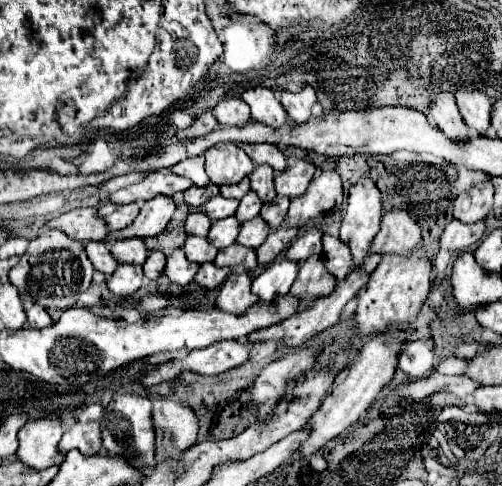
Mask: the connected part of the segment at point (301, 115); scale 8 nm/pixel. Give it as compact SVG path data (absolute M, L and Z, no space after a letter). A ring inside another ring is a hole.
M303 86L303 90L295 94L287 90L281 94L281 104L295 124L303 124L311 118L311 108L315 102L317 102L317 96L311 86Z

